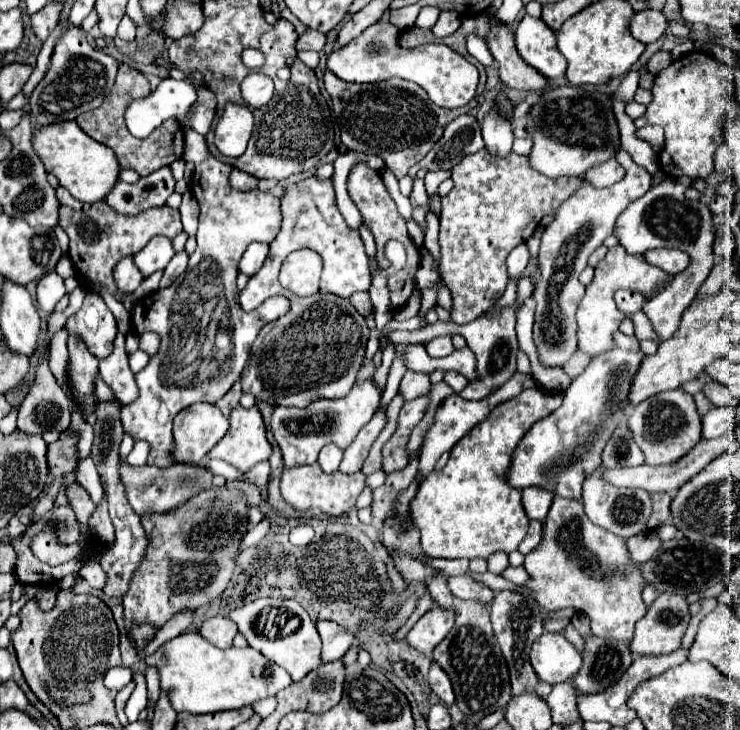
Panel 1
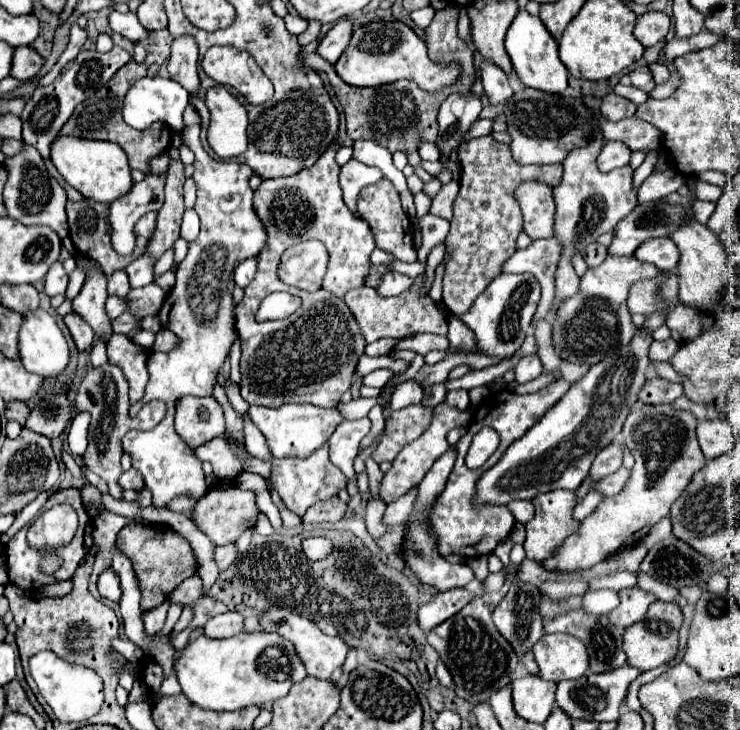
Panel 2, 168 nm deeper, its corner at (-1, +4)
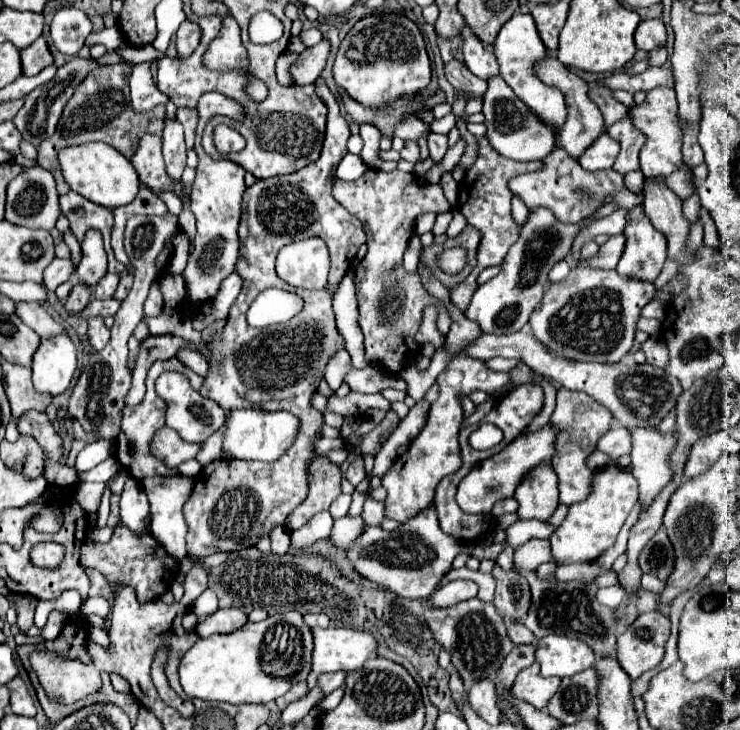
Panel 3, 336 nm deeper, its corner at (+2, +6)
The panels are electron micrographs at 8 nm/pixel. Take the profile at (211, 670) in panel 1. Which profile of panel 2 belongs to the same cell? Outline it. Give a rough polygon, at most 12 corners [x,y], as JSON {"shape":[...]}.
{"shape":[[282,635],[198,637],[176,665],[202,709],[284,697],[306,677]]}

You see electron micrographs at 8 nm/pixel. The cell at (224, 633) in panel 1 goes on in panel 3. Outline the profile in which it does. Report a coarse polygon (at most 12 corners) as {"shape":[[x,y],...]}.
{"shape":[[219,609],[197,625],[199,637],[233,633],[247,623],[241,609]]}

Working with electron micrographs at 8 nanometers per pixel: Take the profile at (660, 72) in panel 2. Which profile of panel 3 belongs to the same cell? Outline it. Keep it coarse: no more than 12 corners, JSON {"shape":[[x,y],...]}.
{"shape":[[657,87],[631,109],[647,135],[641,171],[669,175],[683,165],[675,87]]}

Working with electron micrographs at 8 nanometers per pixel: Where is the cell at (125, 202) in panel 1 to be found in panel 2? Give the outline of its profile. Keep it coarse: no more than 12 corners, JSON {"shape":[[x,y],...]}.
{"shape":[[148,175],[110,205],[112,249],[130,255],[134,225],[164,205],[166,175]]}

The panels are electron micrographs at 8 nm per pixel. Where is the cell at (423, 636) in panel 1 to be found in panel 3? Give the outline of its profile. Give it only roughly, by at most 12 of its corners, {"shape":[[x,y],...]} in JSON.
{"shape":[[473,581],[443,583],[427,601],[433,609],[477,595]]}

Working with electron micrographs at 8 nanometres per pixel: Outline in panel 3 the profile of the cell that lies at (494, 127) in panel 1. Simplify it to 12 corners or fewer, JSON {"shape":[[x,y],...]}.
{"shape":[[463,33],[465,65],[477,77],[499,77],[499,63],[489,47]]}

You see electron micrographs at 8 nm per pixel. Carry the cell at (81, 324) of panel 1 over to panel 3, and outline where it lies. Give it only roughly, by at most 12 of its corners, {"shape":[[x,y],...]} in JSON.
{"shape":[[89,229],[81,243],[79,283],[93,289],[107,273],[101,233]]}

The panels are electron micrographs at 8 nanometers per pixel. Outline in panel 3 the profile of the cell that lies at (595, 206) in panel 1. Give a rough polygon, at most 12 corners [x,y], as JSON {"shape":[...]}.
{"shape":[[555,57],[537,65],[563,91],[567,119],[559,145],[579,159],[604,131],[588,83]]}

